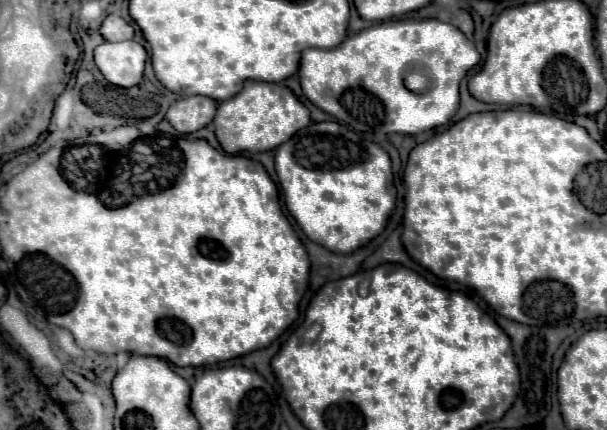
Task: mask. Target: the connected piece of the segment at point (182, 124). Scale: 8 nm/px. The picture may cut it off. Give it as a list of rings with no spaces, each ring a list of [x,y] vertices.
[[[188,96],[174,102],[166,118],[180,134],[190,134],[208,126],[216,114],[216,108],[218,108],[218,102],[212,98]]]

